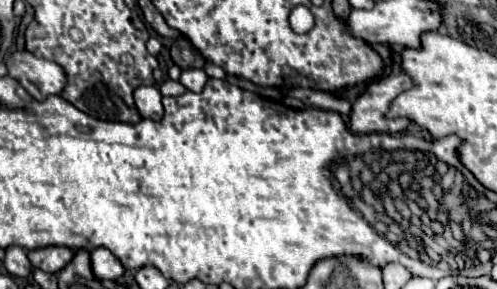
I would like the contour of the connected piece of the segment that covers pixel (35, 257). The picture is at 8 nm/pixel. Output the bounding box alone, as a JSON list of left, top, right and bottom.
[27,245,73,273]

